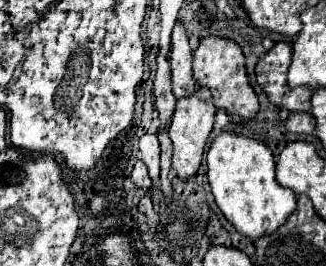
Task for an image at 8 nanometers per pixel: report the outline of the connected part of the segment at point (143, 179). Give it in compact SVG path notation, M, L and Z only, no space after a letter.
M137 160L135 162L135 168L133 168L133 174L131 174L131 180L139 186L139 188L151 188L151 178L149 178L149 174L147 174L147 166L141 162L141 160Z

